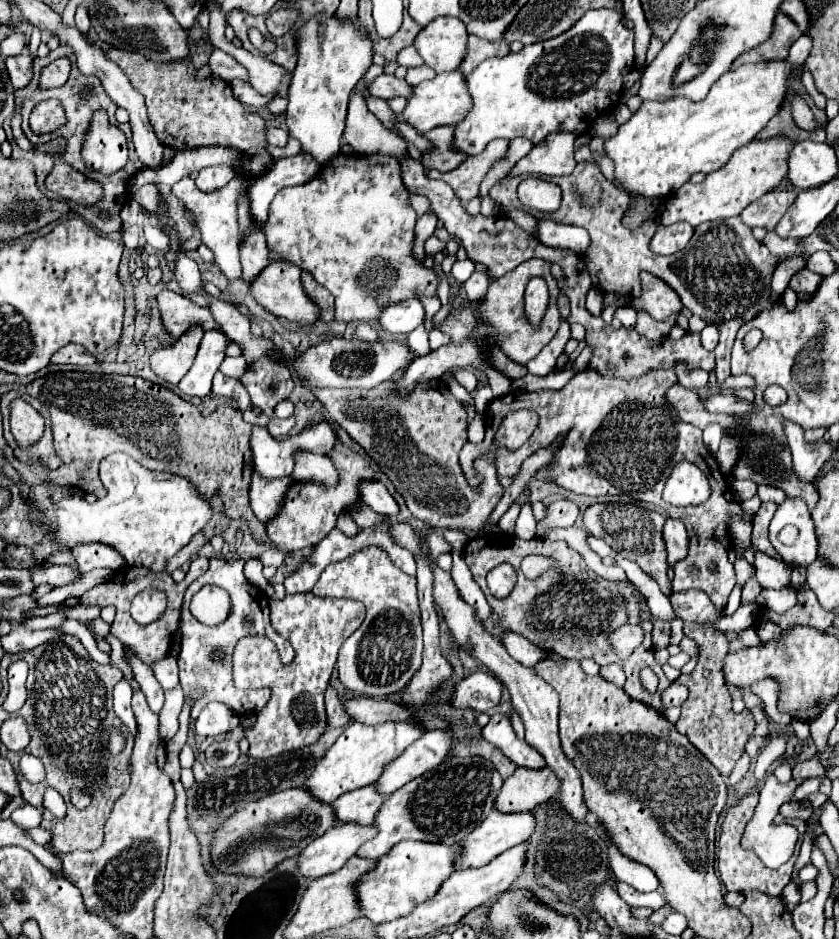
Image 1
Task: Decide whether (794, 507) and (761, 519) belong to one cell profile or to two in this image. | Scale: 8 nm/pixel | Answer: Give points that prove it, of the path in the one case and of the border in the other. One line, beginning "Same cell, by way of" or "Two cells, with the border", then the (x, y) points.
Two cells, with the border (777, 505), (777, 510), (769, 525), (769, 539), (772, 546), (782, 556), (783, 561)

